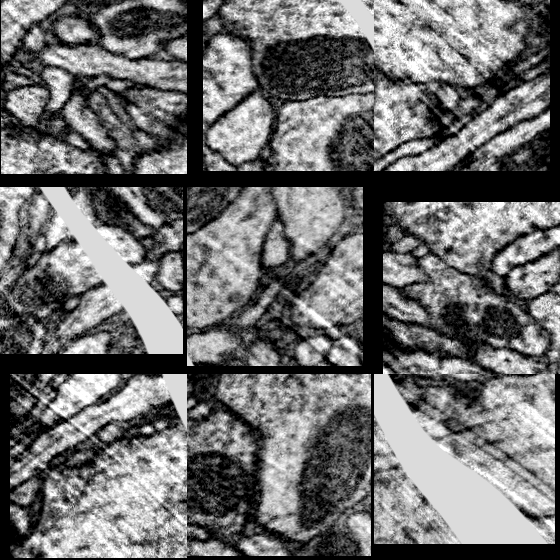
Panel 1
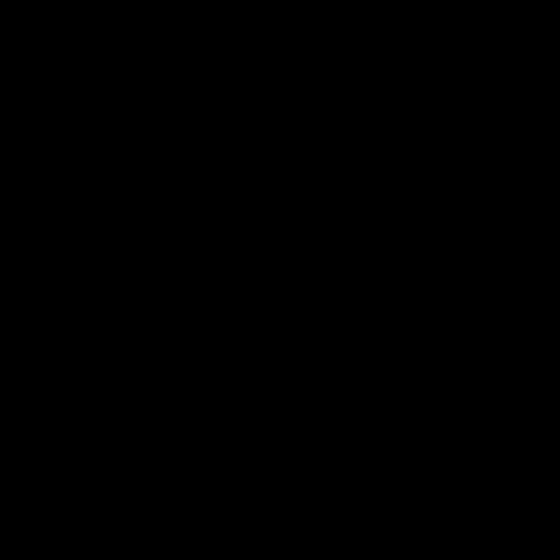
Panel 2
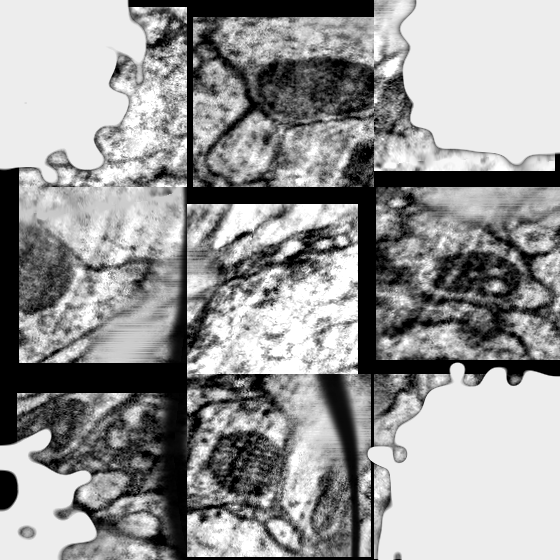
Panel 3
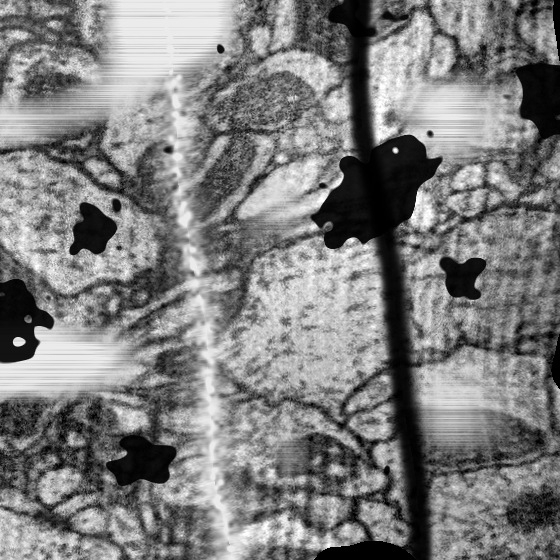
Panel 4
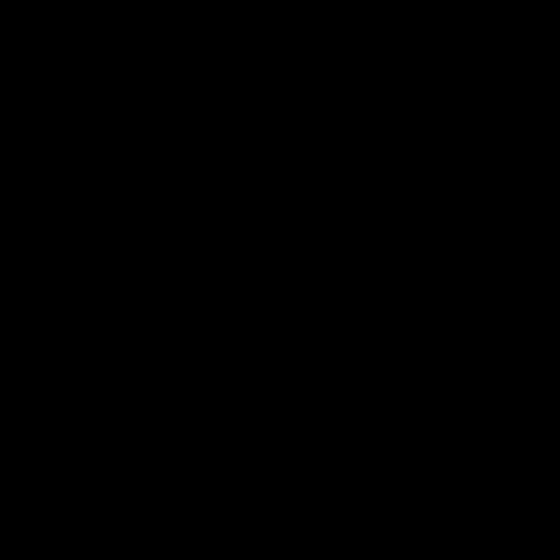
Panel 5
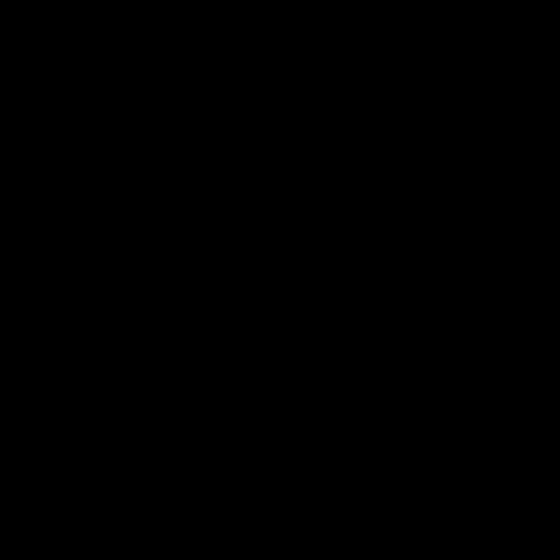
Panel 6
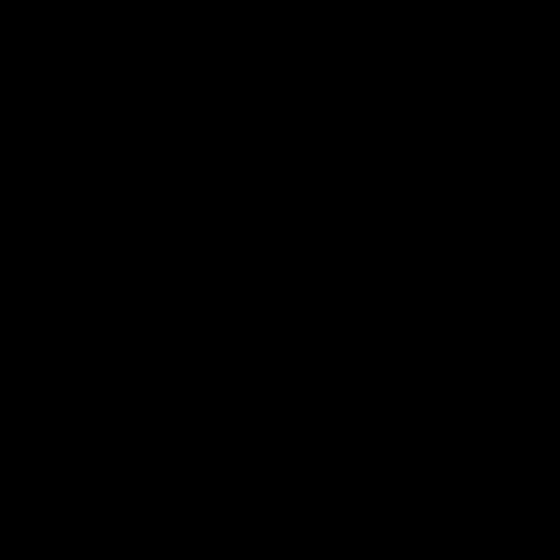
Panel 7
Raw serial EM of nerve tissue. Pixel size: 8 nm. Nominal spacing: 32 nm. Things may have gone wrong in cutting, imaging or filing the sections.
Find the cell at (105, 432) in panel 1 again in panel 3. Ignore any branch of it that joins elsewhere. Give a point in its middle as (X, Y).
(286, 250)

